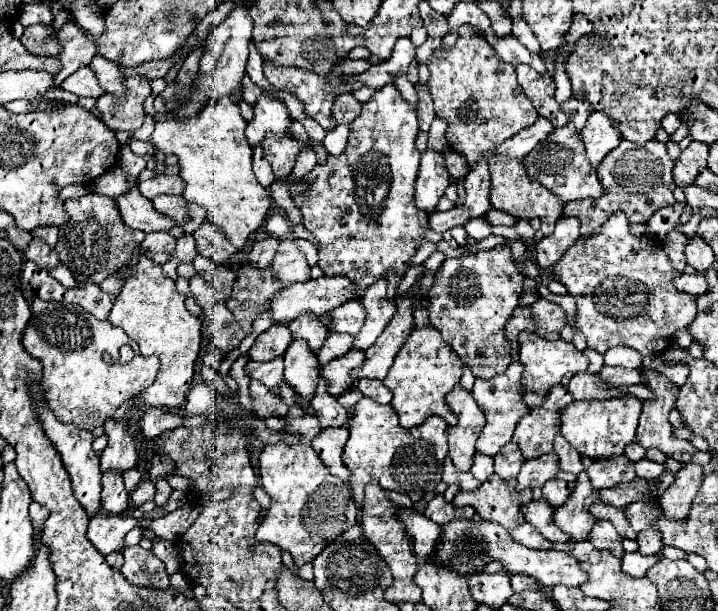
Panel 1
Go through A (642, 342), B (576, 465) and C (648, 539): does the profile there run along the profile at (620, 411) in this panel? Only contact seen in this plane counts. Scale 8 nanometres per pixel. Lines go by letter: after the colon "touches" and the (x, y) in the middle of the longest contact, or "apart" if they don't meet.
A: apart
B: touches (570, 444)
C: apart

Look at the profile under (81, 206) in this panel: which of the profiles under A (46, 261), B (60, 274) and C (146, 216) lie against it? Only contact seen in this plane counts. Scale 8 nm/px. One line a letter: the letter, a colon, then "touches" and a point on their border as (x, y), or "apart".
A: touches (57, 255)
B: touches (70, 271)
C: touches (122, 218)

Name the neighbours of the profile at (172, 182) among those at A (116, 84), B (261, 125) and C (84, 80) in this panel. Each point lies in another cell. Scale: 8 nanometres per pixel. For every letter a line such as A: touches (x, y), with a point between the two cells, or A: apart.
A: apart
B: apart
C: apart

